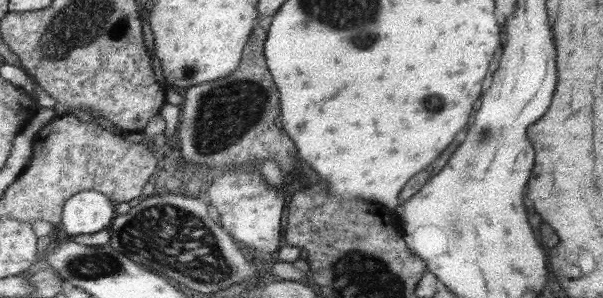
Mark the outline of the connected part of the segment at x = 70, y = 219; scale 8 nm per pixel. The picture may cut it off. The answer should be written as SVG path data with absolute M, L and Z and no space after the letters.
M80 191L66 203L60 227L71 236L93 235L108 229L113 217L115 207L109 197L99 191Z

